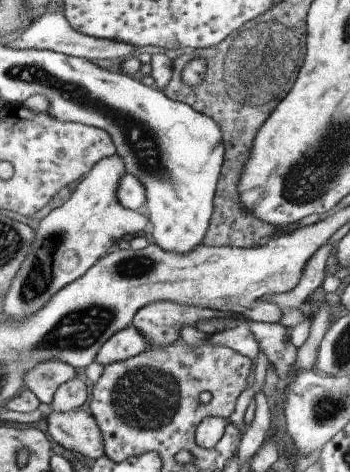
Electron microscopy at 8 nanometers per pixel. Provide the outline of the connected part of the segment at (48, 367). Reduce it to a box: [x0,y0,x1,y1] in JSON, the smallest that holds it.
[23,359,77,404]

